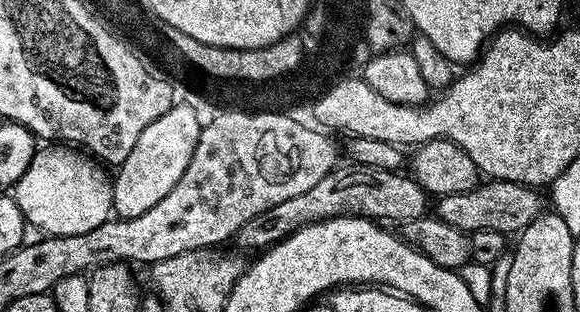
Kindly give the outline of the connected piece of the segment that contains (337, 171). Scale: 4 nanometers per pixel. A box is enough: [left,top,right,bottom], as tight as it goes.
[235,165,430,249]

